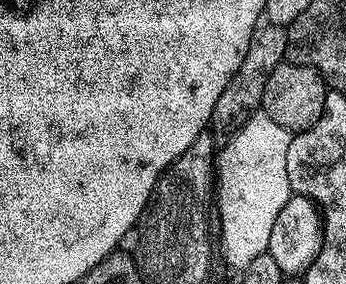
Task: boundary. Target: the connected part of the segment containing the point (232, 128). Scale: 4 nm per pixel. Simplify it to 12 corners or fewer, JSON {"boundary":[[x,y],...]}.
{"boundary":[[260,19],[245,61],[213,105],[209,130],[228,143],[262,108],[284,62],[286,30]]}

